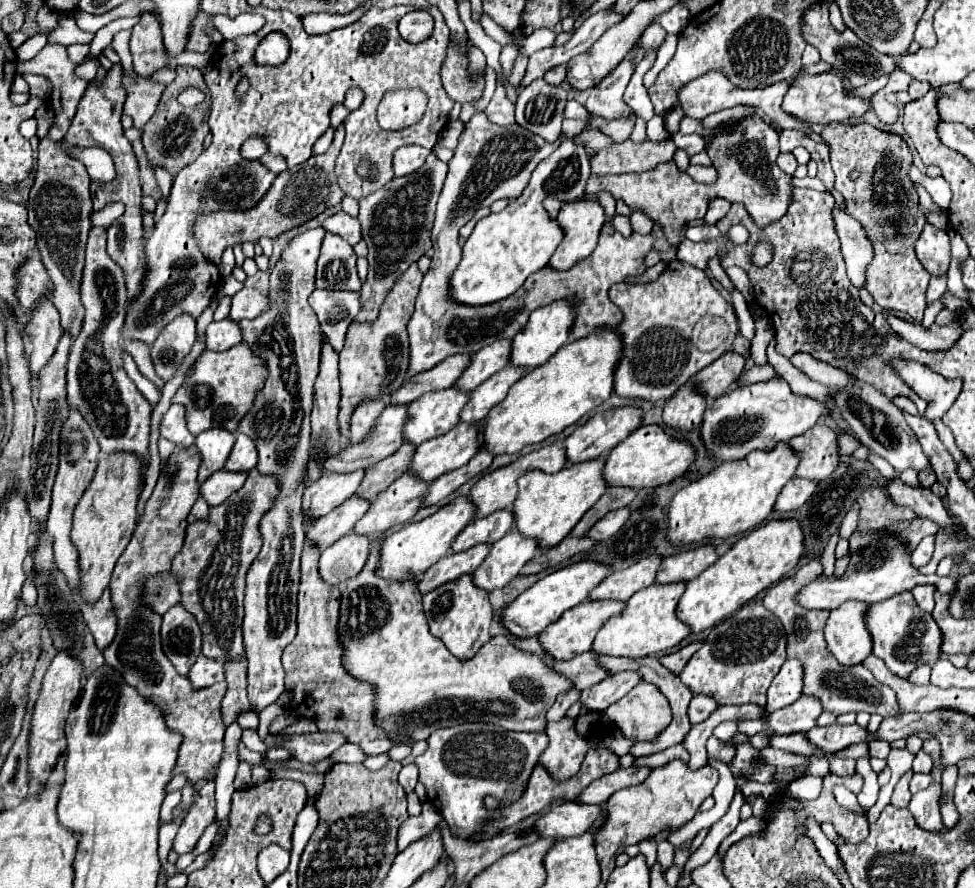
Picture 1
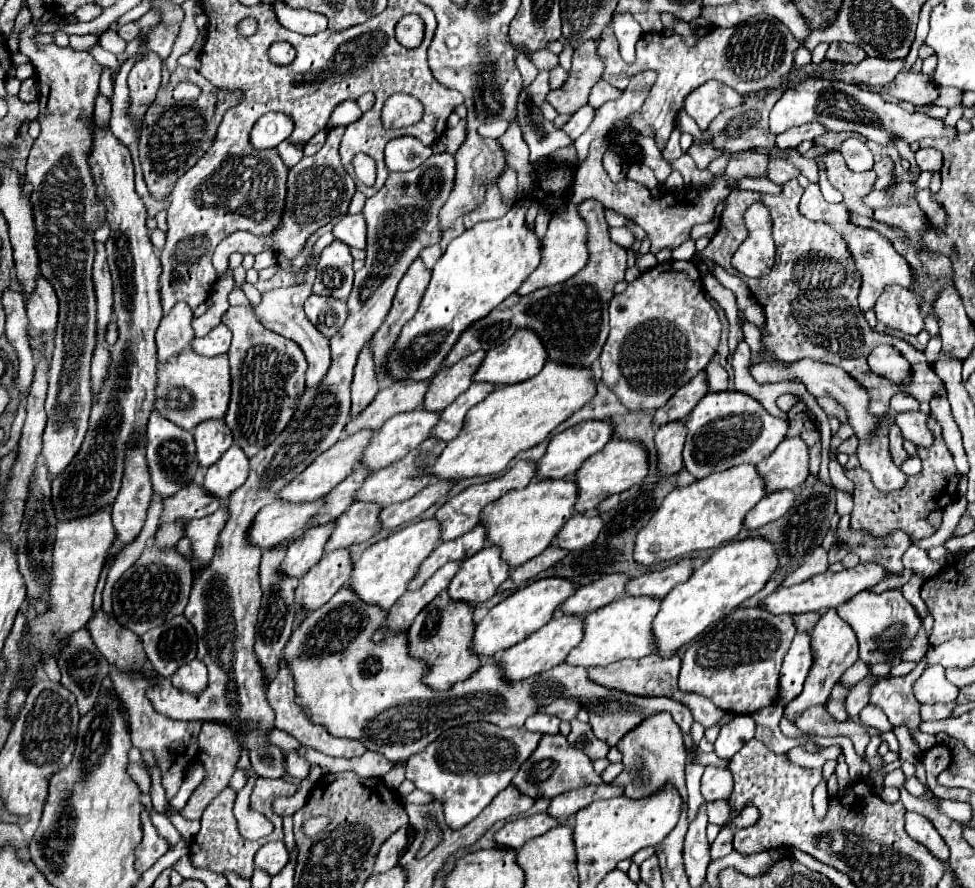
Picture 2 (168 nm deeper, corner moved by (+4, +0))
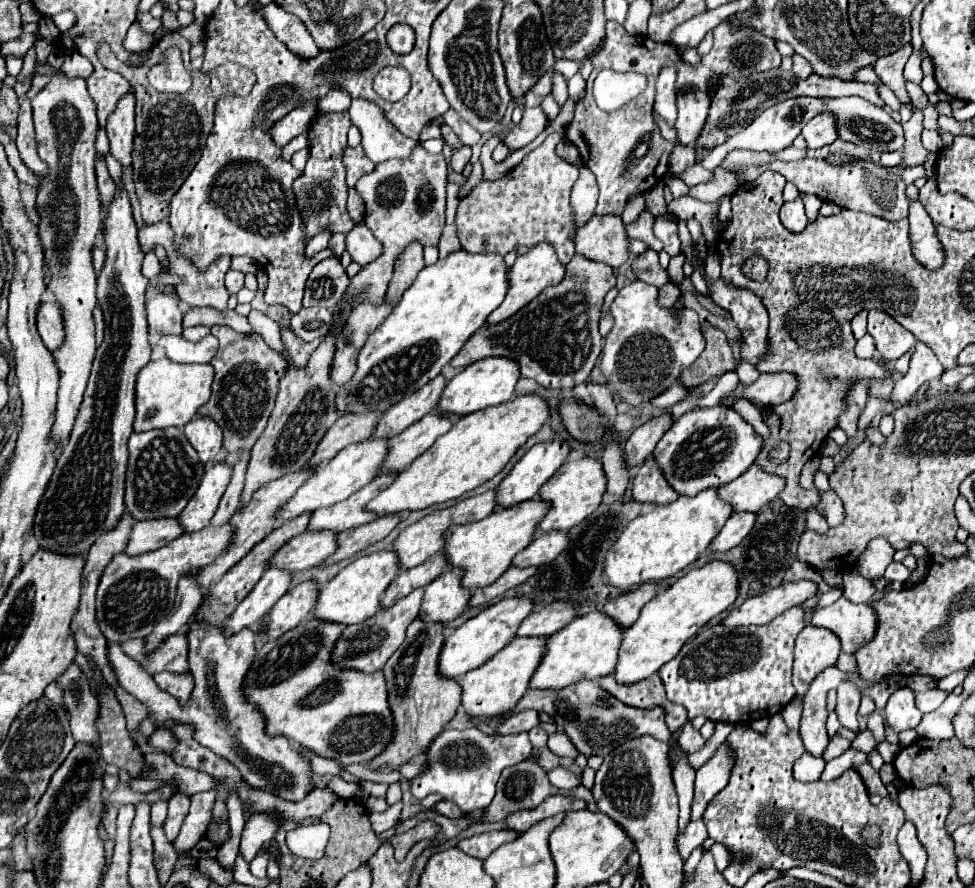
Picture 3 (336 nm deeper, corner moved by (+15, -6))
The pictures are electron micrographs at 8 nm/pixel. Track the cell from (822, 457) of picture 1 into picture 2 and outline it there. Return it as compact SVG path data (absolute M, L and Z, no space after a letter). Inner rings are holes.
M791 437L779 443L779 447L759 465L757 473L765 481L765 491L797 489L809 477L809 453L801 437Z

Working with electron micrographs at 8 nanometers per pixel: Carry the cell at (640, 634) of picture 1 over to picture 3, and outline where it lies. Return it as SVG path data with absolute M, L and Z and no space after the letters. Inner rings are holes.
M592 611L588 615L576 617L570 625L548 639L546 655L536 669L530 687L562 689L582 679L598 679L612 673L620 651L620 639L624 639L624 631L620 631L620 627L616 627L616 623L612 623L612 619L608 619L608 615L602 611Z

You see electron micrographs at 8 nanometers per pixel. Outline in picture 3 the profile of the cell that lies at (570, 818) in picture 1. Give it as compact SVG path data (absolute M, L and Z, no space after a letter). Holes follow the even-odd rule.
M500 829L500 831L488 831L488 833L480 833L474 835L470 839L462 839L458 843L458 847L478 859L486 859L488 855L492 855L492 851L496 851L500 845L510 843L512 839L516 839L520 833L512 831L512 829Z

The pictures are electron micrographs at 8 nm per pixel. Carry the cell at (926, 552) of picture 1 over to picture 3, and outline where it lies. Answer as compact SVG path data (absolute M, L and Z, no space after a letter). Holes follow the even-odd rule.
M890 563L888 567L886 567L886 573L884 573L884 577L886 579L890 579L890 581L908 581L910 579L910 569L906 567L906 565L902 565L902 563Z

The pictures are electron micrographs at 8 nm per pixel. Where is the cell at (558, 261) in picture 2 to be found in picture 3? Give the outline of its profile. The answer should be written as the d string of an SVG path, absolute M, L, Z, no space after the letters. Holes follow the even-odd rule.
M538 243L536 247L530 247L528 253L520 255L516 259L516 263L510 269L510 289L506 293L504 303L500 303L500 307L496 307L496 311L492 311L492 315L488 317L488 323L500 323L508 317L512 317L520 307L524 307L526 303L530 303L534 297L538 297L546 287L556 285L564 279L566 275L566 267L556 259L556 249L550 243Z

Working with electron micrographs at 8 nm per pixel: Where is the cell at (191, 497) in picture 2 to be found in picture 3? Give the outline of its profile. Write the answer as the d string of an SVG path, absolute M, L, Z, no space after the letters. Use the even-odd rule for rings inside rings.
M146 519L136 521L134 531L130 535L130 543L126 547L126 555L140 555L146 551L154 551L158 547L164 547L172 539L180 537L184 533L184 527L180 527L180 519Z

